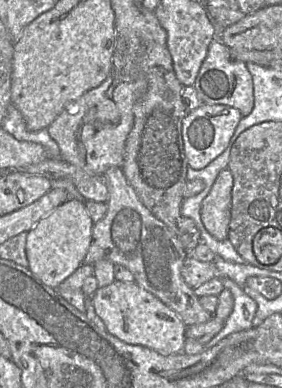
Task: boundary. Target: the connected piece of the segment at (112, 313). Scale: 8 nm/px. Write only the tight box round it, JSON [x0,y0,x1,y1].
[91,280,187,355]

